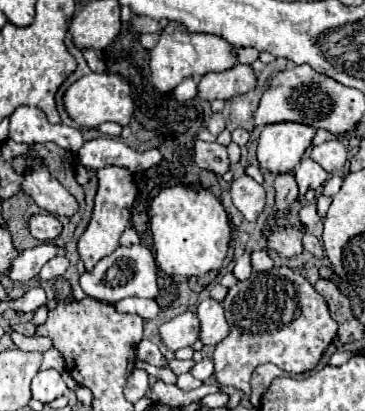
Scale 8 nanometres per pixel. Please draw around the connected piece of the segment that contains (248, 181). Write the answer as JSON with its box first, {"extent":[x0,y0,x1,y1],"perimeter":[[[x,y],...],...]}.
{"extent":[230,174,266,222],"perimeter":[[[242,174],[230,184],[230,194],[232,194],[234,206],[242,212],[242,216],[248,222],[256,222],[266,202],[264,188],[248,174]]]}

